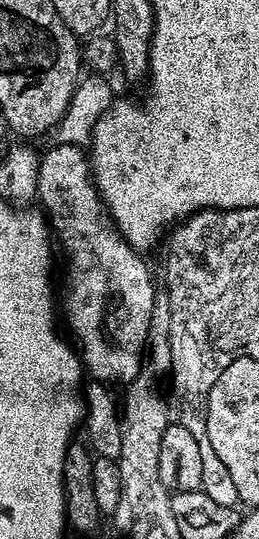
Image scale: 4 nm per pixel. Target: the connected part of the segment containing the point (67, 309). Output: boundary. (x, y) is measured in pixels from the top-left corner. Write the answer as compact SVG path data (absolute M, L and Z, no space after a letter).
M71 143L55 146L43 152L36 194L38 203L45 207L47 222L58 243L60 238L68 258L68 288L64 291L64 303L62 299L62 315L68 318L74 343L76 338L75 346L83 370L87 374L89 371L95 382L127 385L140 371L146 355L148 326L156 295L143 295L140 291L128 295L123 287L124 275L132 279L146 278L145 256L133 249L117 231L100 192L96 190L85 152L83 155L80 152L83 150Z

